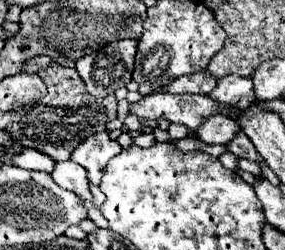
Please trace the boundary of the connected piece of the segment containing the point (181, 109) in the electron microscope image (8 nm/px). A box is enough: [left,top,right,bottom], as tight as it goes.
[128,92,220,130]

